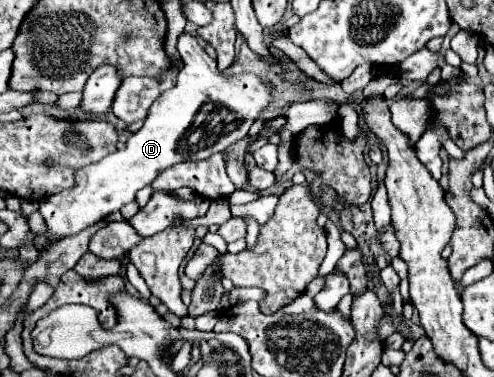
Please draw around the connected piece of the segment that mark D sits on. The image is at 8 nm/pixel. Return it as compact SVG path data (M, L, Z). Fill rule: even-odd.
M184 31L178 37L178 53L184 61L184 69L178 73L176 85L152 103L142 129L128 139L124 151L76 171L76 185L72 189L40 201L48 243L52 243L54 237L56 241L72 237L134 201L136 191L150 185L166 167L206 159L212 153L224 151L248 133L260 109L268 105L270 93L254 73L226 77L216 69L216 61L206 55L194 35ZM208 105L214 107L210 113L204 111Z

